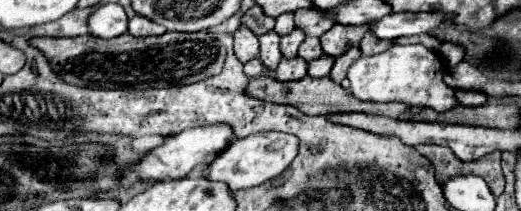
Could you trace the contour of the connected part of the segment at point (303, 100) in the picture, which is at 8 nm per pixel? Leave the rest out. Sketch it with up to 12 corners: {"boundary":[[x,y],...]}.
{"boundary":[[256,76],[246,94],[308,116],[366,112],[396,118],[402,102],[362,102],[330,78]]}

